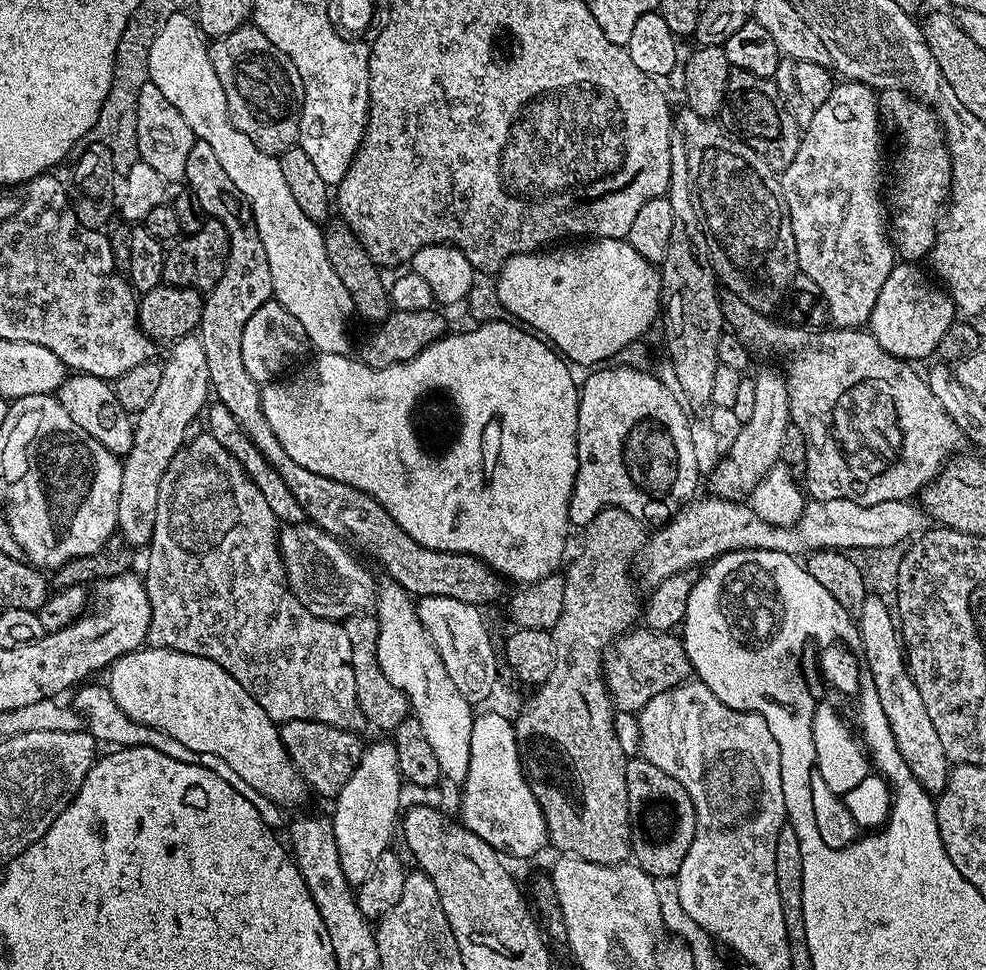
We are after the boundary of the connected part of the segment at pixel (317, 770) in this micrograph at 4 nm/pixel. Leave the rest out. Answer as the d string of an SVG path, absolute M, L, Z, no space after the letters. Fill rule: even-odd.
M285 720L279 725L282 746L286 746L286 754L292 760L293 766L300 771L300 777L305 785L312 788L320 796L334 798L346 785L346 780L354 773L359 759L365 750L365 741L360 741L355 731L338 726L326 726L322 722L310 722L309 720Z

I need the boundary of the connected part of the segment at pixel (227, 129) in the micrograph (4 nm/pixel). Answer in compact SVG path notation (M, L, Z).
M174 16L163 23L150 46L148 79L162 90L178 114L186 120L197 140L207 142L214 150L218 163L230 182L238 186L254 214L262 246L266 246L266 262L270 262L272 295L306 330L309 345L317 353L342 352L348 349L348 315L354 309L350 290L342 286L342 278L334 274L326 258L324 233L321 225L302 214L286 186L279 159L271 152L263 152L242 130L232 124L226 106L226 94L208 53L209 41L200 26L183 16Z

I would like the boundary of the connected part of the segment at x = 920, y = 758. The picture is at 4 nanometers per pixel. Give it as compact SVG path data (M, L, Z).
M870 594L862 602L862 610L855 621L860 631L859 651L864 667L872 676L874 690L878 690L878 703L882 706L882 714L886 714L886 722L890 722L890 734L894 734L898 754L902 754L906 766L910 766L910 774L914 774L924 789L930 794L939 794L948 781L950 761L934 731L934 722L930 722L930 714L926 714L922 694L918 694L918 686L914 686L914 678L908 673L897 617L893 609L883 604L882 598Z

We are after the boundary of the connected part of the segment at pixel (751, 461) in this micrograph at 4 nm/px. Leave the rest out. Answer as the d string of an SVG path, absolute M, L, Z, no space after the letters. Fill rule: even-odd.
M776 372L755 373L754 379L754 415L741 423L734 446L730 446L728 451L719 457L716 466L711 469L711 495L721 500L747 501L768 469L781 463L782 438L786 435L792 419L788 401L788 381L781 373L779 376Z

